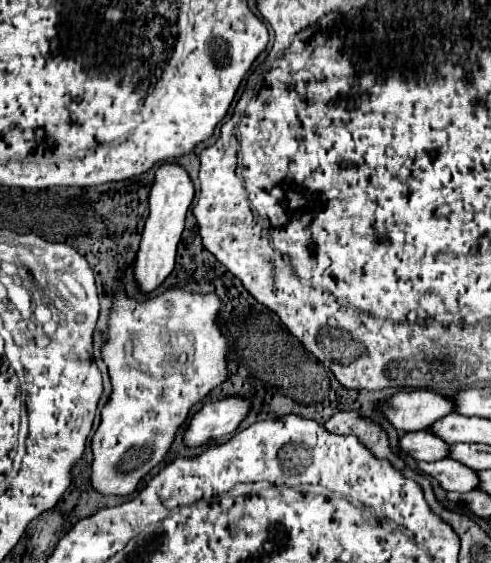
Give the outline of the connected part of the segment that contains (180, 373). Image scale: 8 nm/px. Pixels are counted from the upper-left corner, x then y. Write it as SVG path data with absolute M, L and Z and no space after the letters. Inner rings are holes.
M123 272L117 276L117 292L113 296L109 326L101 344L101 358L107 364L111 378L111 396L101 410L101 424L93 436L95 458L91 464L91 484L95 490L103 494L131 494L141 478L165 460L177 430L187 420L189 410L227 380L227 354L231 344L217 322L219 312L221 298L215 292L187 292L173 286L157 298L135 300L125 292Z

